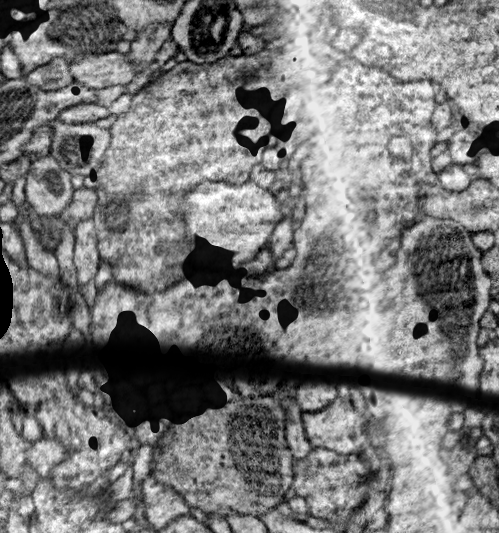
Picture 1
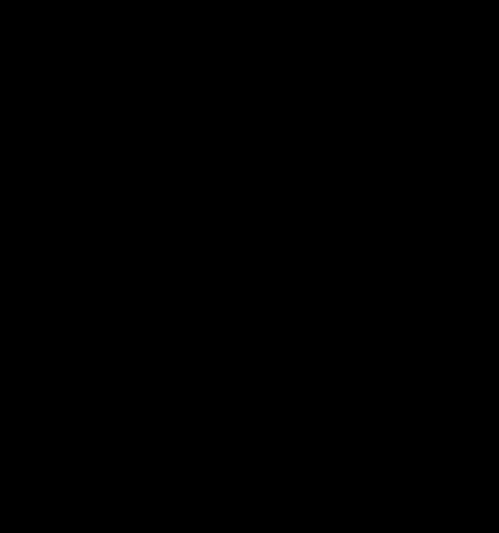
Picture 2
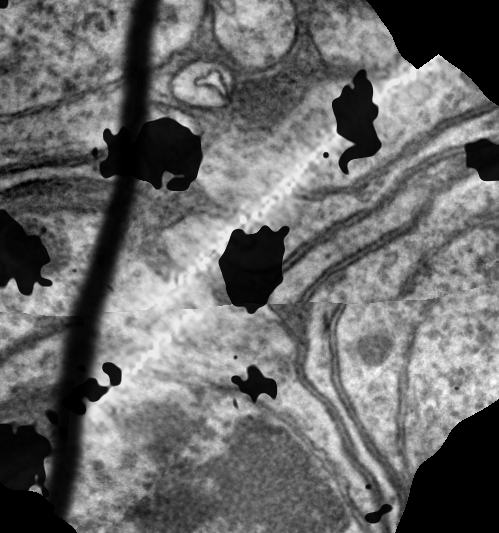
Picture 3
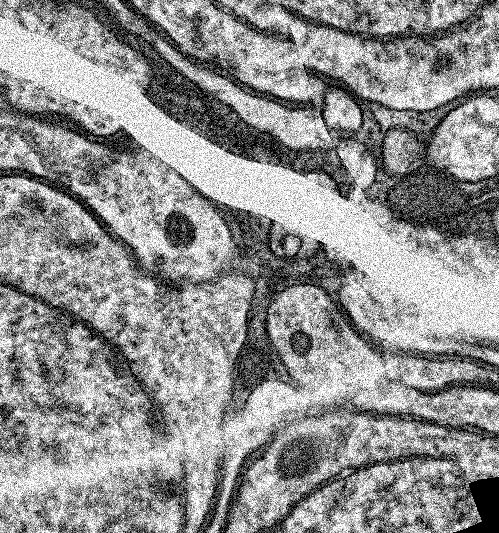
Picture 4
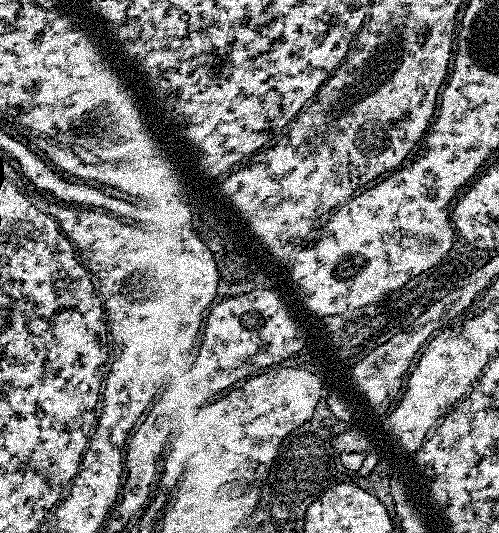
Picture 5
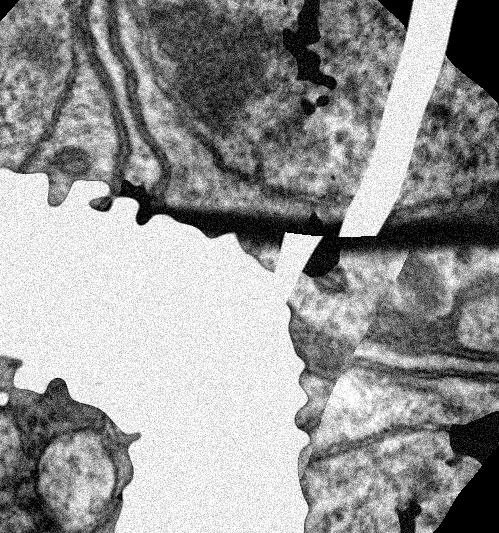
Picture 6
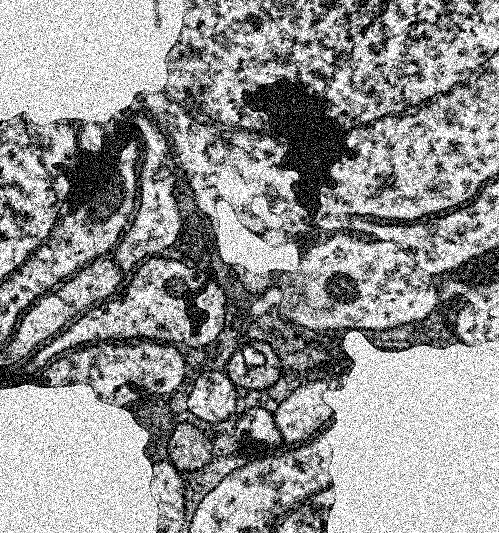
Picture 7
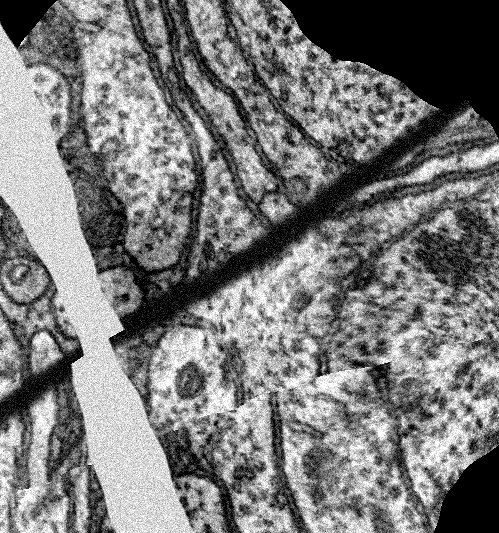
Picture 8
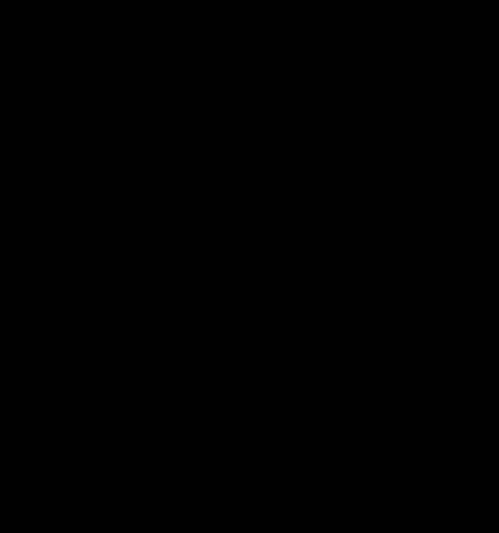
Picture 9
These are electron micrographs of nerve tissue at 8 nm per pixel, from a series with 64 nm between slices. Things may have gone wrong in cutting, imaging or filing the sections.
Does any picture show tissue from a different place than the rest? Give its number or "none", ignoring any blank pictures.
1

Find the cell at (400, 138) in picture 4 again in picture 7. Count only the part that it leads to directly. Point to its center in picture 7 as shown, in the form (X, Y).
(190, 451)

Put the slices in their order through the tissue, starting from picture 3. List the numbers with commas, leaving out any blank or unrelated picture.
3, 6, 5, 8, 4, 7

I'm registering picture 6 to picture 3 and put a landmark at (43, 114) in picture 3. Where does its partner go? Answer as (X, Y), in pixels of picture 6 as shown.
(394, 426)

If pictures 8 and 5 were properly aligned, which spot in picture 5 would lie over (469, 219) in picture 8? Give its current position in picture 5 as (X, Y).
(96, 134)

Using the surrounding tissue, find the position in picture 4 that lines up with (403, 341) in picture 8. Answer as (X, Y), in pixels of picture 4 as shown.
(87, 395)

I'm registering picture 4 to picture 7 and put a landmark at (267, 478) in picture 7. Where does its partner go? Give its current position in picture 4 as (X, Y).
(366, 77)

